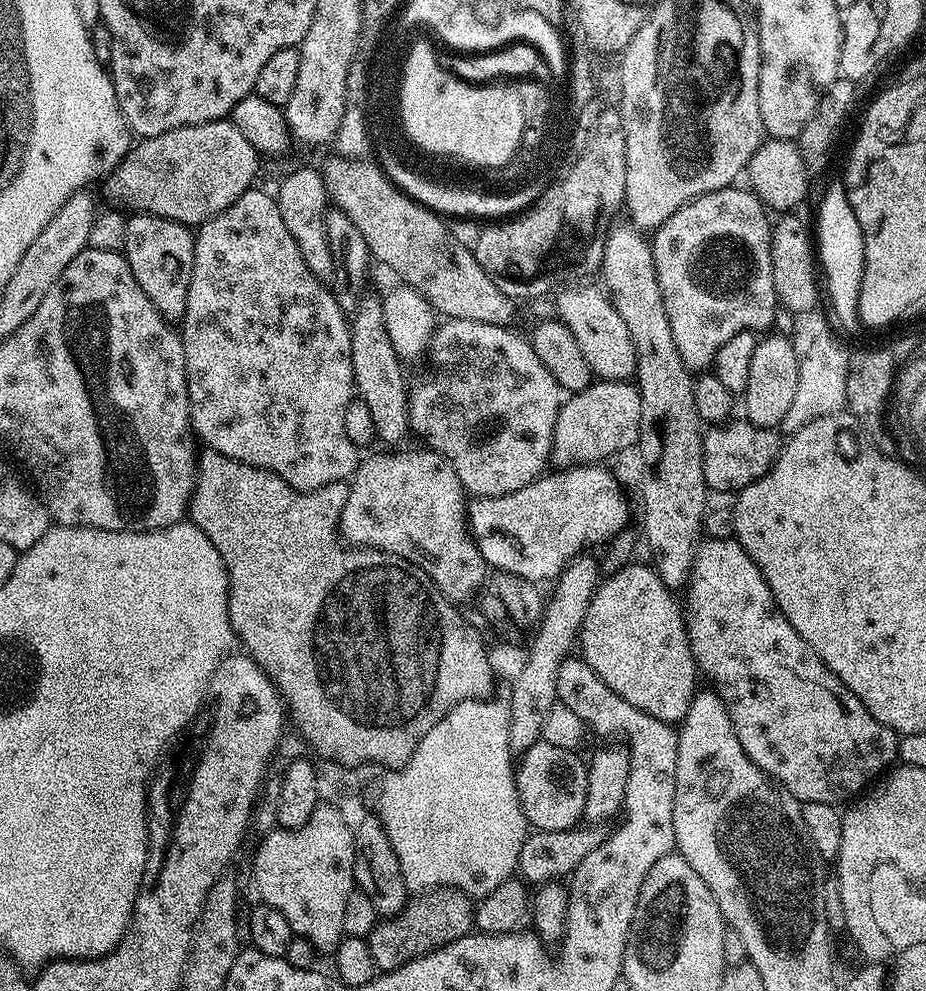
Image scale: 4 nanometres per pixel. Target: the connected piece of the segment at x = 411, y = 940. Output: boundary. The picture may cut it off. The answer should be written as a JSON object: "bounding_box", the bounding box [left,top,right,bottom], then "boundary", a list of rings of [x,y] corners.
{"bounding_box":[366,888,474,973],"boundary":[[[433,888],[413,895],[397,916],[381,919],[366,939],[376,971],[381,973],[398,970],[398,966],[406,966],[414,958],[469,935],[473,928],[474,904],[470,897],[456,888]]]}

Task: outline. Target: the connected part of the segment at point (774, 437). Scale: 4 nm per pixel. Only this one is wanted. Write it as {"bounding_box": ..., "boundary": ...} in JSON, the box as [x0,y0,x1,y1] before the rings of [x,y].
{"bounding_box":[702,418,782,494],"boundary":[[[729,418],[723,424],[713,424],[703,433],[704,445],[702,446],[702,474],[704,475],[704,484],[713,493],[732,492],[739,494],[746,486],[750,486],[764,472],[768,471],[770,466],[780,457],[782,447],[782,436],[777,429],[759,428],[754,426],[747,418]]]}

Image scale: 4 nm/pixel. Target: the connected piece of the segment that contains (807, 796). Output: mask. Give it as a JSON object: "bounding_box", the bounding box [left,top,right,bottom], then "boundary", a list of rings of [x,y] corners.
{"bounding_box":[686,538,898,806],"boundary":[[[708,538],[697,547],[692,569],[688,571],[687,592],[686,627],[697,669],[702,673],[703,679],[705,676],[712,683],[709,685],[722,698],[722,702],[730,714],[734,734],[738,734],[738,742],[742,742],[742,750],[746,750],[746,754],[750,758],[750,762],[754,762],[754,766],[758,766],[767,776],[772,777],[795,800],[804,804],[822,802],[833,806],[843,805],[843,800],[851,801],[853,798],[859,797],[881,773],[893,767],[898,756],[898,733],[892,728],[883,728],[878,722],[878,718],[874,718],[870,714],[870,710],[866,710],[866,706],[862,706],[860,699],[824,665],[822,658],[818,658],[816,651],[806,642],[806,638],[802,638],[802,634],[798,634],[798,630],[794,630],[794,626],[790,626],[790,622],[774,602],[774,594],[770,590],[766,578],[762,578],[760,568],[750,558],[750,554],[746,554],[746,550],[735,538],[730,540]]]}

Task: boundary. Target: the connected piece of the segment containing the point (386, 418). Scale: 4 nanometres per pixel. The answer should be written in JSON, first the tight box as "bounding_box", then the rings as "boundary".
{"bounding_box":[350,295,410,446],"boundary":[[[365,295],[357,306],[356,312],[350,316],[350,354],[354,370],[354,392],[370,410],[370,422],[376,432],[376,440],[384,446],[400,446],[410,436],[408,423],[408,389],[409,381],[404,381],[404,370],[399,355],[386,334],[386,318],[384,317],[384,301],[378,295]]]}

